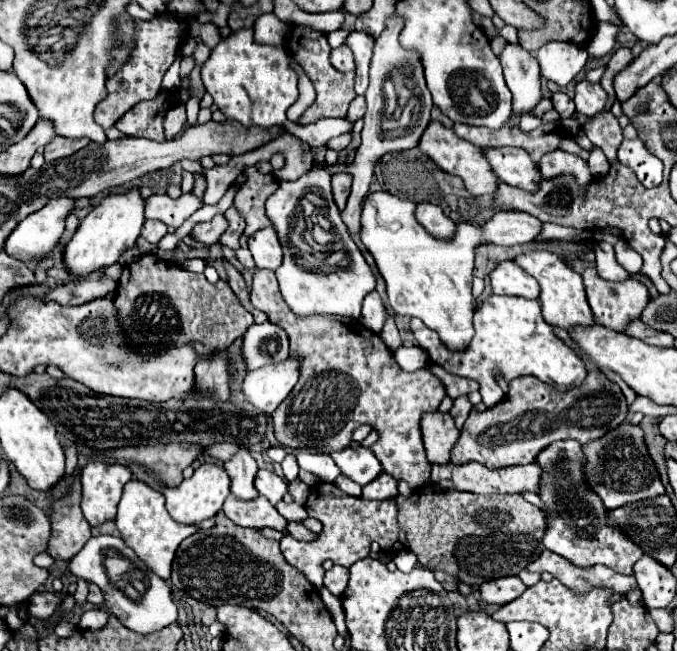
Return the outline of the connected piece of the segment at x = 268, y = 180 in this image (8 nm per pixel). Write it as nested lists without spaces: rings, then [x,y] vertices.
[[[247,167],[247,183],[235,195],[235,207],[245,217],[246,228],[244,234],[251,237],[255,231],[271,225],[265,215],[265,201],[269,195],[277,191],[279,181],[273,175],[263,175],[255,167]]]

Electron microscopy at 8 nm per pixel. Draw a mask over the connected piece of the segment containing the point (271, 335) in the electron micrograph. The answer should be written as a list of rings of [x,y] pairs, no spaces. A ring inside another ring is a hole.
[[[271,321],[251,325],[243,339],[243,355],[249,369],[259,369],[267,363],[285,361],[289,357],[285,331]]]

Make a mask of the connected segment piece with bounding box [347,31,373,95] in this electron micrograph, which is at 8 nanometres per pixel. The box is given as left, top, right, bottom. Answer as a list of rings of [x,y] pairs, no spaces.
[[[351,31],[351,35],[347,37],[347,45],[355,55],[355,63],[357,63],[357,79],[355,79],[355,93],[363,95],[367,85],[369,85],[369,61],[371,61],[371,53],[373,53],[373,39],[367,37],[365,33],[359,31]]]

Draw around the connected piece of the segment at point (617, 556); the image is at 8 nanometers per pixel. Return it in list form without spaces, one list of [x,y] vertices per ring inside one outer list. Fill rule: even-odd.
[[[557,441],[543,449],[535,463],[543,467],[539,497],[553,517],[551,527],[547,527],[545,531],[543,545],[577,567],[607,565],[617,573],[633,573],[633,565],[643,557],[643,551],[629,537],[625,537],[625,533],[619,527],[605,527],[607,511],[601,499],[585,483],[585,457],[581,453],[581,443]]]

